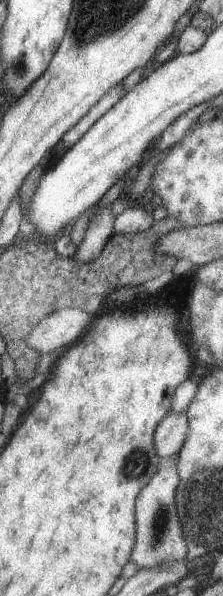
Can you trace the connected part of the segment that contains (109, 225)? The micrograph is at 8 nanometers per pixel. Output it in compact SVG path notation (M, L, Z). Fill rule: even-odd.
M102 207L102 209L96 211L96 215L92 215L82 243L75 253L77 259L80 259L82 263L88 263L94 261L100 255L102 249L104 249L104 244L108 243L108 239L114 235L116 216L112 207Z

